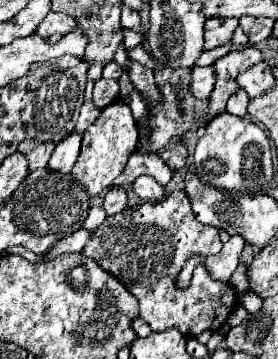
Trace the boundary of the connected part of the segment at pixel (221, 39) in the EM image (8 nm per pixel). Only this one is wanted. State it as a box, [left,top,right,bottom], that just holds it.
[205,17,239,51]

